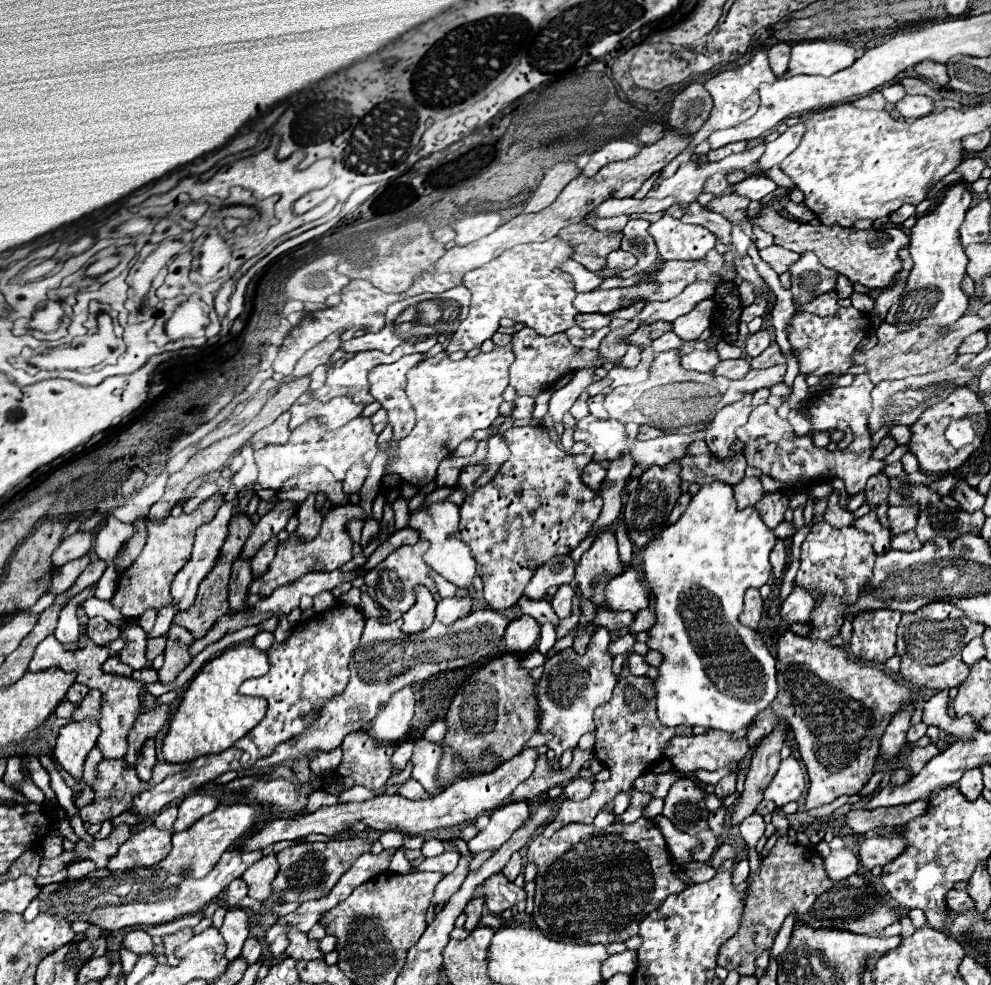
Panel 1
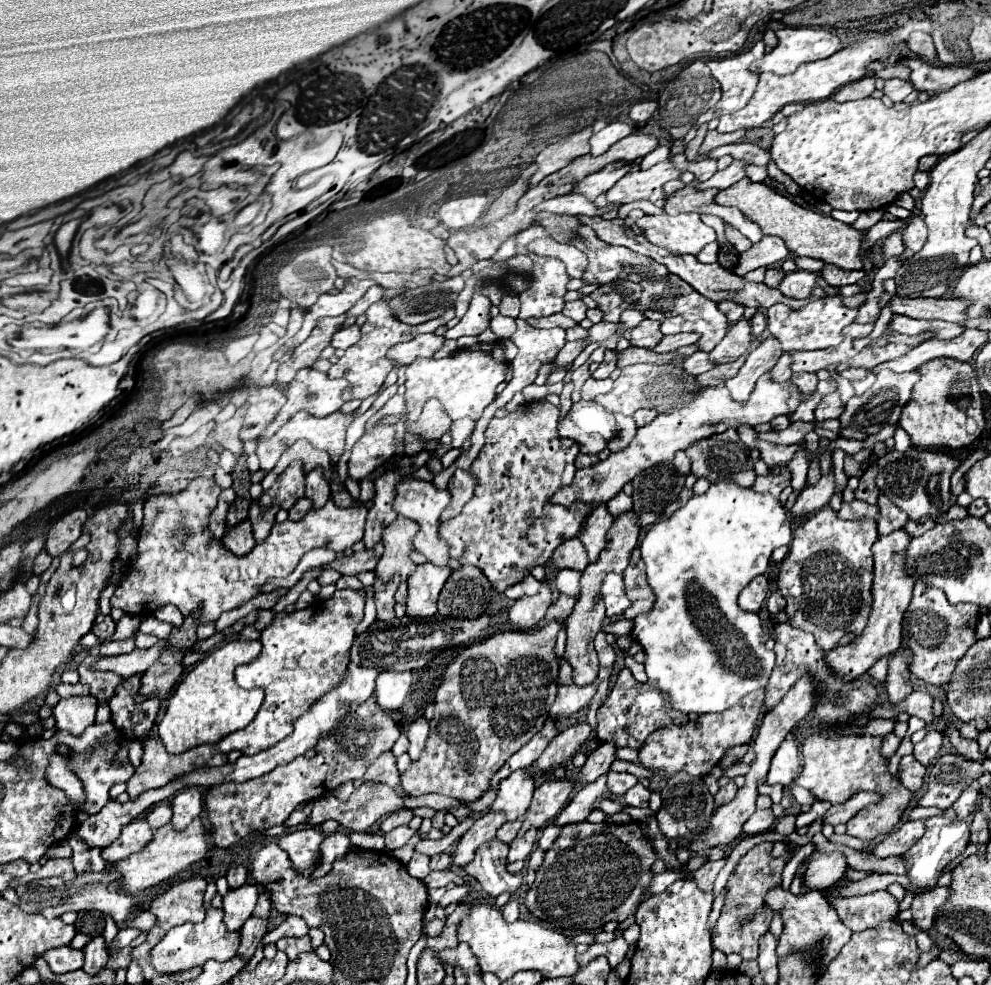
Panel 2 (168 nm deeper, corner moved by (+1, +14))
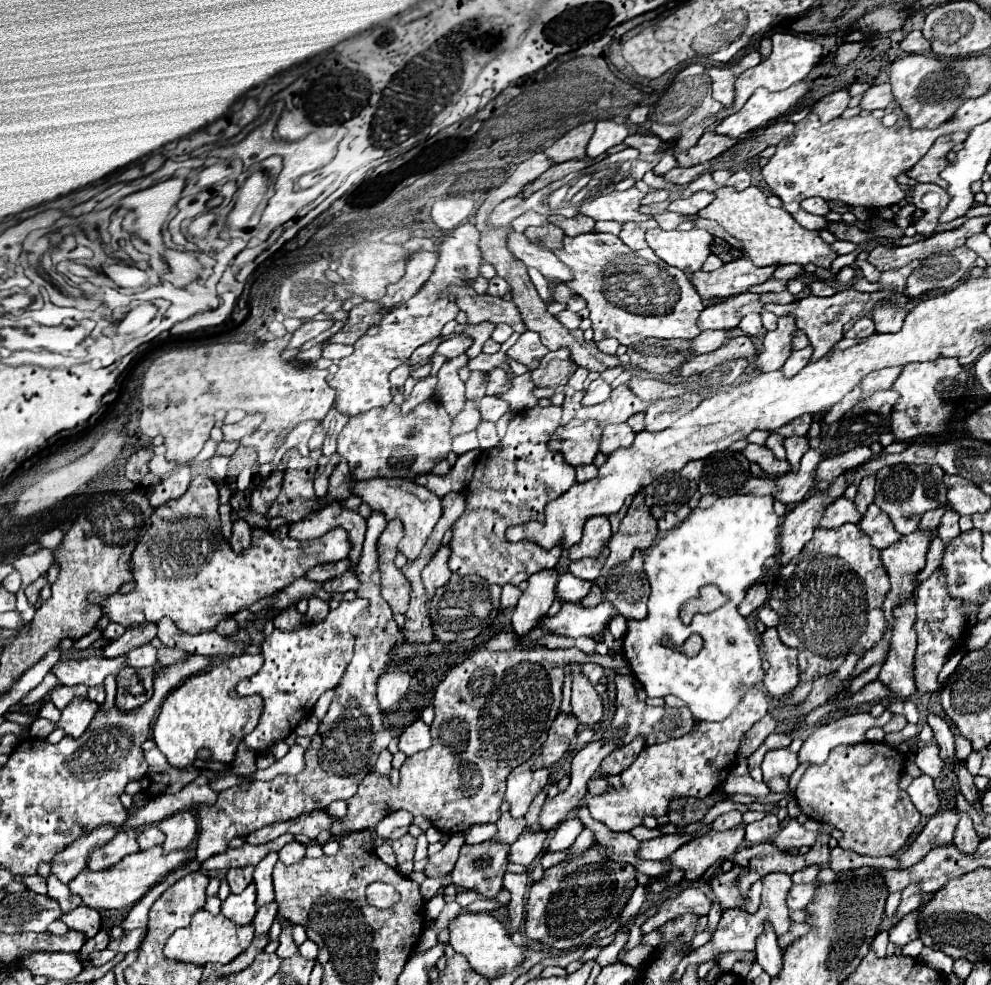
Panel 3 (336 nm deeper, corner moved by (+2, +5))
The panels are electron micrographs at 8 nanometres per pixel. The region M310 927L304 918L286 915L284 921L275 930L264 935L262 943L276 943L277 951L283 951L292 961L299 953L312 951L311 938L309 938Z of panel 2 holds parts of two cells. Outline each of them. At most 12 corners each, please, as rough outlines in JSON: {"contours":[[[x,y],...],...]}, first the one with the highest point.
{"contours":[[[286,915],[262,943],[276,943],[283,937],[303,937],[310,927],[304,918]],[[283,937],[276,942],[292,961],[299,953],[312,951],[311,938]]]}

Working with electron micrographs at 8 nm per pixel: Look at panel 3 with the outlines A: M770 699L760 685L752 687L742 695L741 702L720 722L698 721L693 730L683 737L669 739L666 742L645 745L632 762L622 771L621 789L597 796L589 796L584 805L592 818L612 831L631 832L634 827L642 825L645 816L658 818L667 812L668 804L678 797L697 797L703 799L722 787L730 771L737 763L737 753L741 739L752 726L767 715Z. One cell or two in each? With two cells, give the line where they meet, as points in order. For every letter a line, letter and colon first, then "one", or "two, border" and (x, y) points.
A: one

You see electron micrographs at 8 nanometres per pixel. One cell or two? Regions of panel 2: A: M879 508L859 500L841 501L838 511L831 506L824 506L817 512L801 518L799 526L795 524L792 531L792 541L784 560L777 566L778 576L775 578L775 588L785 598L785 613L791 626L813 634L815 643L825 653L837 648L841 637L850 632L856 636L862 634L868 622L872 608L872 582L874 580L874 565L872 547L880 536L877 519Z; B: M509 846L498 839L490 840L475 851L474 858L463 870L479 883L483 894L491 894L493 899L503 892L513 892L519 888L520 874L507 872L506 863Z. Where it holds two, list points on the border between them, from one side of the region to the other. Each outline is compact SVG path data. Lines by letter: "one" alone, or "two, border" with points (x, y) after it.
A: two, border (836, 511), (843, 519), (870, 517), (875, 521)
B: one

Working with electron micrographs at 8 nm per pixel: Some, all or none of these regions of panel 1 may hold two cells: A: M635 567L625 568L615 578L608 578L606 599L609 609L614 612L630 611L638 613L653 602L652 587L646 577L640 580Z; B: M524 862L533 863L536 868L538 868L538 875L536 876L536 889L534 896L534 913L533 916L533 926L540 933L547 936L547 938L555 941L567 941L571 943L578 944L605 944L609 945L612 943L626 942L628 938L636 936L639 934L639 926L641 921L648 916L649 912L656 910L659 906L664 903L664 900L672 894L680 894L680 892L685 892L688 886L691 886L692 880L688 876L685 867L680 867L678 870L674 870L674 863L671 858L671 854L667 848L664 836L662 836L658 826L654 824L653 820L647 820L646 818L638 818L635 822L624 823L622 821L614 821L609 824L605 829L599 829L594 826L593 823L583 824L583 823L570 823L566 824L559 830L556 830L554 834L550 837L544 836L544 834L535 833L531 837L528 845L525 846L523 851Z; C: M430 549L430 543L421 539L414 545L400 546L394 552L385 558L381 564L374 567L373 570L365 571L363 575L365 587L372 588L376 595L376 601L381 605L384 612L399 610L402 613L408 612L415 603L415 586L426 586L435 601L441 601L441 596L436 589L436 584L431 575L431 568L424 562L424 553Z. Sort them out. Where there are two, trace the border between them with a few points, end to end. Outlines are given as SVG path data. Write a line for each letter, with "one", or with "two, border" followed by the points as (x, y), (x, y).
A: one
B: one
C: one

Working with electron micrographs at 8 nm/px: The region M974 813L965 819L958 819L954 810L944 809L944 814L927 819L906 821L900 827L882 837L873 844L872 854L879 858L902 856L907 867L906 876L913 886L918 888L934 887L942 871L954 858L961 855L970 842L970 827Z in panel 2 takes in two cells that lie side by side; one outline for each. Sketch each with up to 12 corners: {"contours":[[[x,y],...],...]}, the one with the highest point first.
{"contours":[[[974,813],[926,819],[923,837],[902,855],[918,888],[936,886],[967,848]],[[926,819],[906,821],[873,844],[879,858],[902,856],[926,831]]]}

